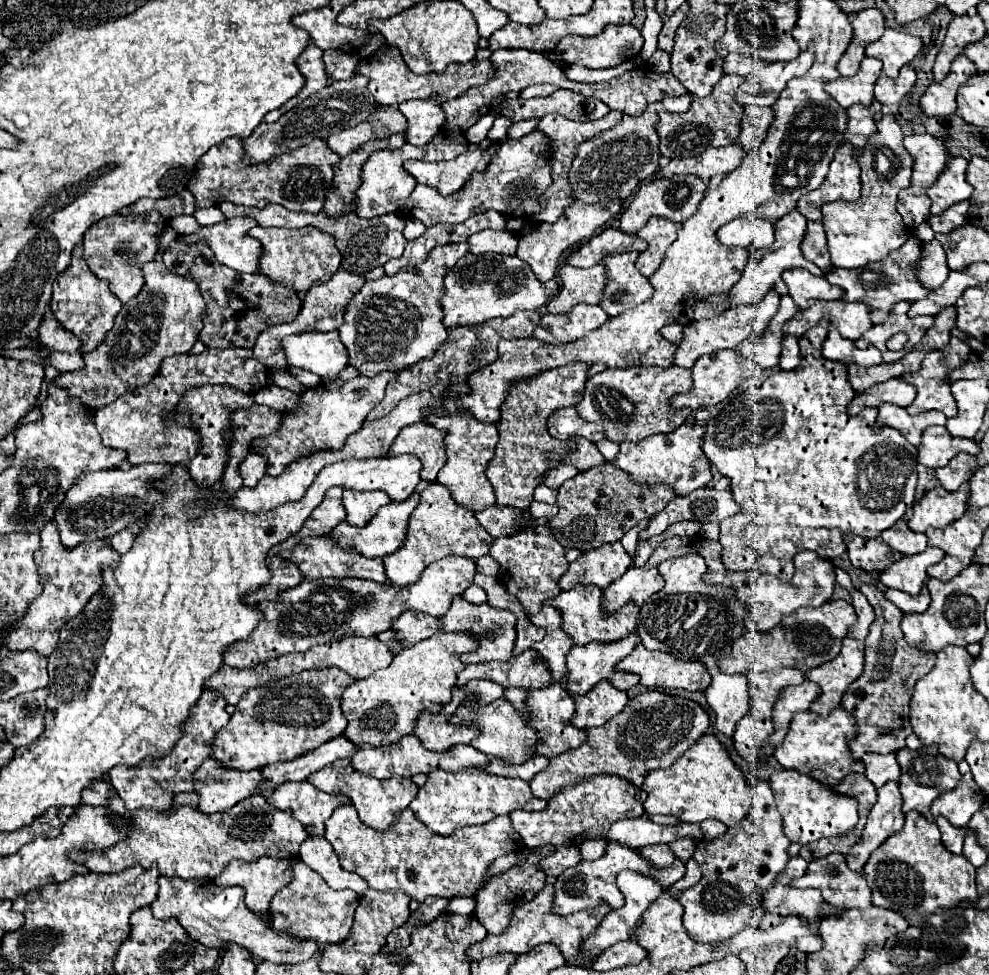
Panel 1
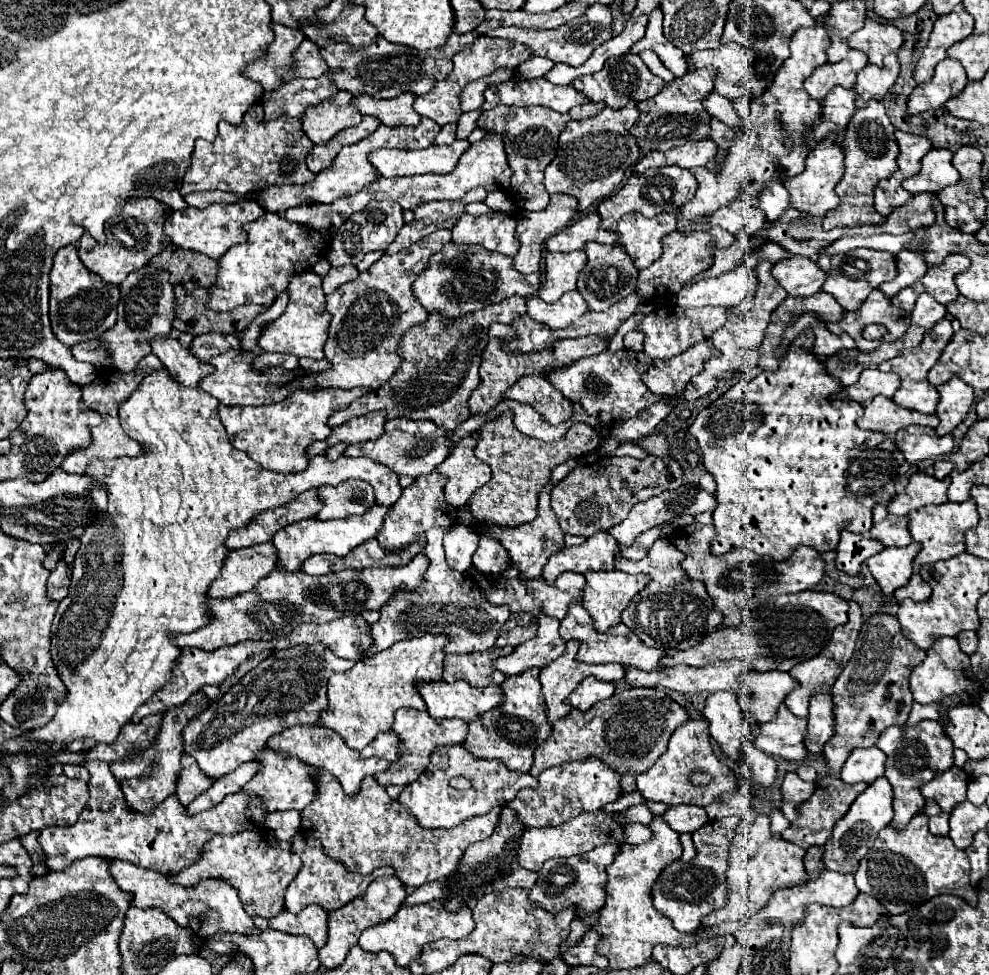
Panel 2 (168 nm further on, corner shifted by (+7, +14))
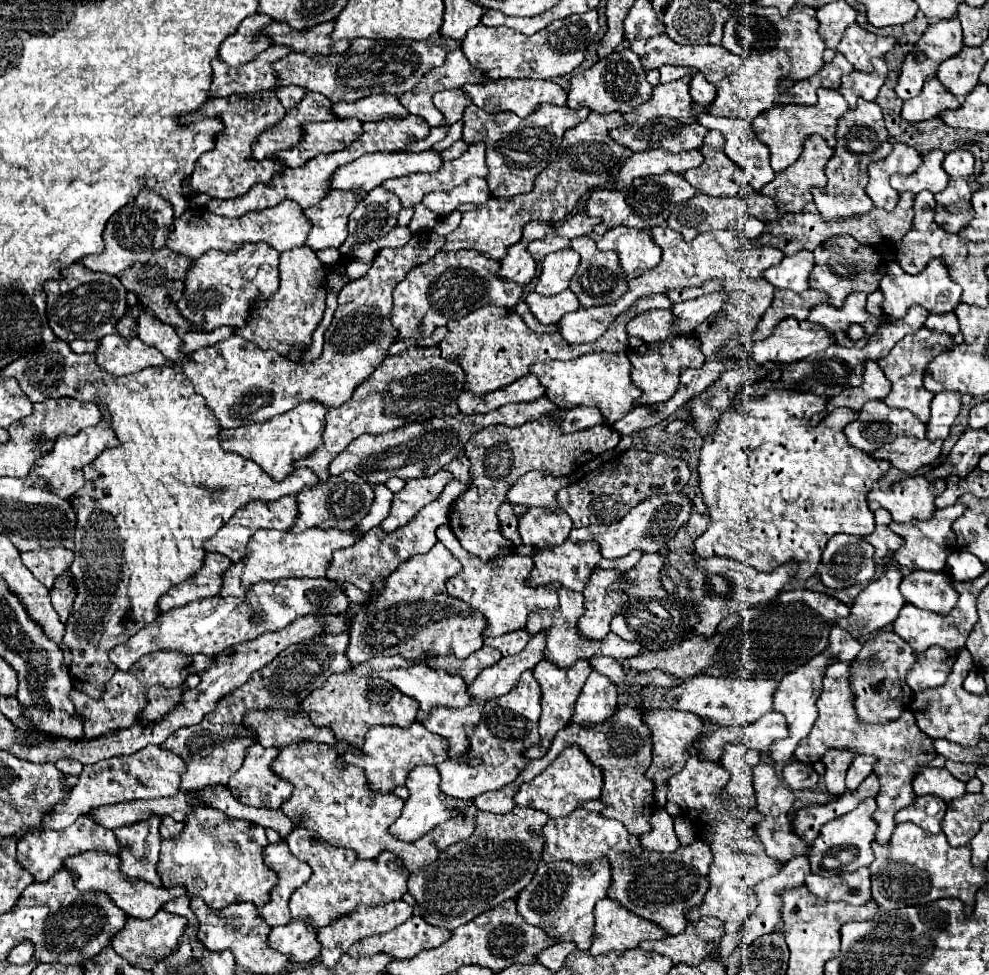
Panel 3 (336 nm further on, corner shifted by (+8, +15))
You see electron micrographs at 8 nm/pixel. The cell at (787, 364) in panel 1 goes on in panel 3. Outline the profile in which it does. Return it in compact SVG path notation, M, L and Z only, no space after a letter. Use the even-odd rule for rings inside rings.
M776 289L774 301L772 301L770 309L762 315L756 331L752 333L752 339L764 339L766 335L772 333L772 329L780 321L784 321L788 317L794 317L798 321L806 319L810 309L818 303L824 303L824 301L826 301L826 295L818 293L814 289L806 289L804 293L790 293L790 291Z

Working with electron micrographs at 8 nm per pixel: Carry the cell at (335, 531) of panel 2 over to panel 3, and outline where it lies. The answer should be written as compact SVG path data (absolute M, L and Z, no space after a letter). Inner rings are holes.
M306 529L302 533L290 533L290 531L258 531L248 541L248 551L242 561L234 563L230 569L222 573L222 587L220 597L238 597L246 599L248 589L258 581L276 581L282 577L326 577L328 561L332 559L332 553L344 547L350 547L360 537L356 531L342 533L342 531L322 531L322 529Z

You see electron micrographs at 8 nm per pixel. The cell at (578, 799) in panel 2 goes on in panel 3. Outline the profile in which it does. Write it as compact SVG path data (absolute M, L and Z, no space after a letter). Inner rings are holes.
M570 745L570 747L562 749L560 755L538 777L534 777L530 783L522 785L522 789L518 791L514 801L518 805L540 809L540 811L548 813L550 819L558 819L558 817L566 817L568 813L578 809L584 801L600 799L600 791L602 791L602 771L586 759L586 755L580 751L580 747Z

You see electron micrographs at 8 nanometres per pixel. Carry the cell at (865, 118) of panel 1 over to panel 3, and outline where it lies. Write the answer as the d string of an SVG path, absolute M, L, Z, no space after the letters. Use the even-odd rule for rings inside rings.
M818 89L818 103L816 105L810 105L810 107L804 107L804 105L778 107L778 105L772 105L764 113L760 113L756 117L756 119L760 119L760 141L770 149L770 167L776 173L780 173L782 169L796 163L796 159L802 153L802 141L812 133L822 135L826 139L826 143L834 149L834 145L836 145L836 137L834 137L836 123L842 117L842 113L846 113L846 111L848 111L848 105L838 91Z

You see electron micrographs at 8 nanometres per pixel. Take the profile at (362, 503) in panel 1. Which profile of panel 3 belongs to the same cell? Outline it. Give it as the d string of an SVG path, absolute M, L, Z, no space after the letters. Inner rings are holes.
M344 471L336 477L330 477L328 481L306 487L298 495L298 517L290 533L300 533L310 527L320 527L320 529L340 529L340 531L350 531L354 529L370 511L372 499L374 499L374 489L366 485L360 477L356 477L352 471Z

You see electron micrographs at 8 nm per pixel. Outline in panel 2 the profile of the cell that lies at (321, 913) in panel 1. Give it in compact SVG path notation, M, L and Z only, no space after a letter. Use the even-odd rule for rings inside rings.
M307 906L299 914L291 914L283 910L279 916L269 920L269 926L275 930L283 930L287 934L307 934L317 948L321 948L327 940L327 918L329 912L321 906Z

